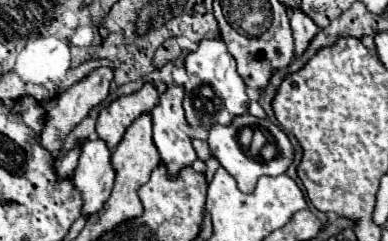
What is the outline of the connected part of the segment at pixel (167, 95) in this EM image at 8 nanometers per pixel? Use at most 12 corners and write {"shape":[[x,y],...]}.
{"shape":[[170,84],[152,110],[154,144],[170,176],[196,160],[184,88]]}

